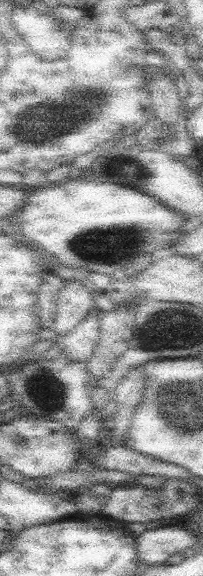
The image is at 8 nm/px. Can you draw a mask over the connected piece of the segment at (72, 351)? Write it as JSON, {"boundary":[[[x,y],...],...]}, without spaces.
{"boundary":[[[96,306],[81,324],[55,342],[75,362],[88,362],[100,339],[100,319],[104,313]]]}

